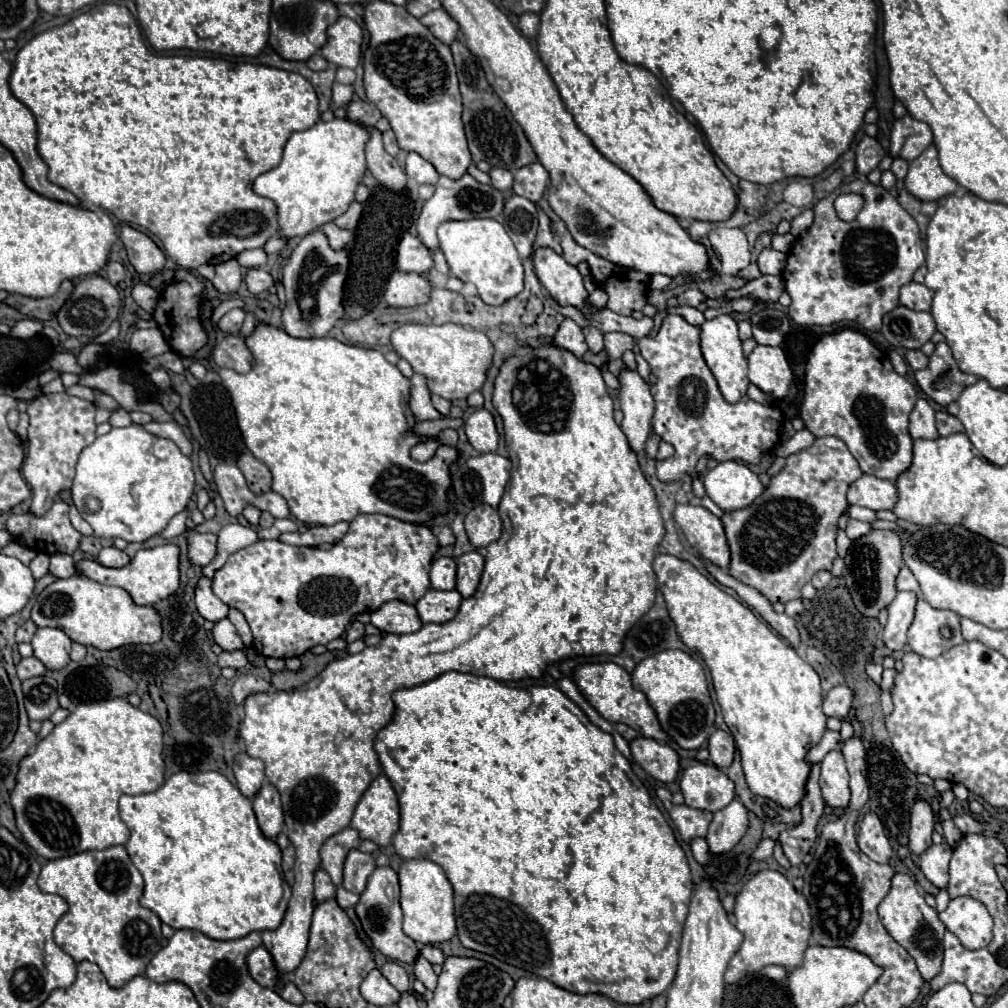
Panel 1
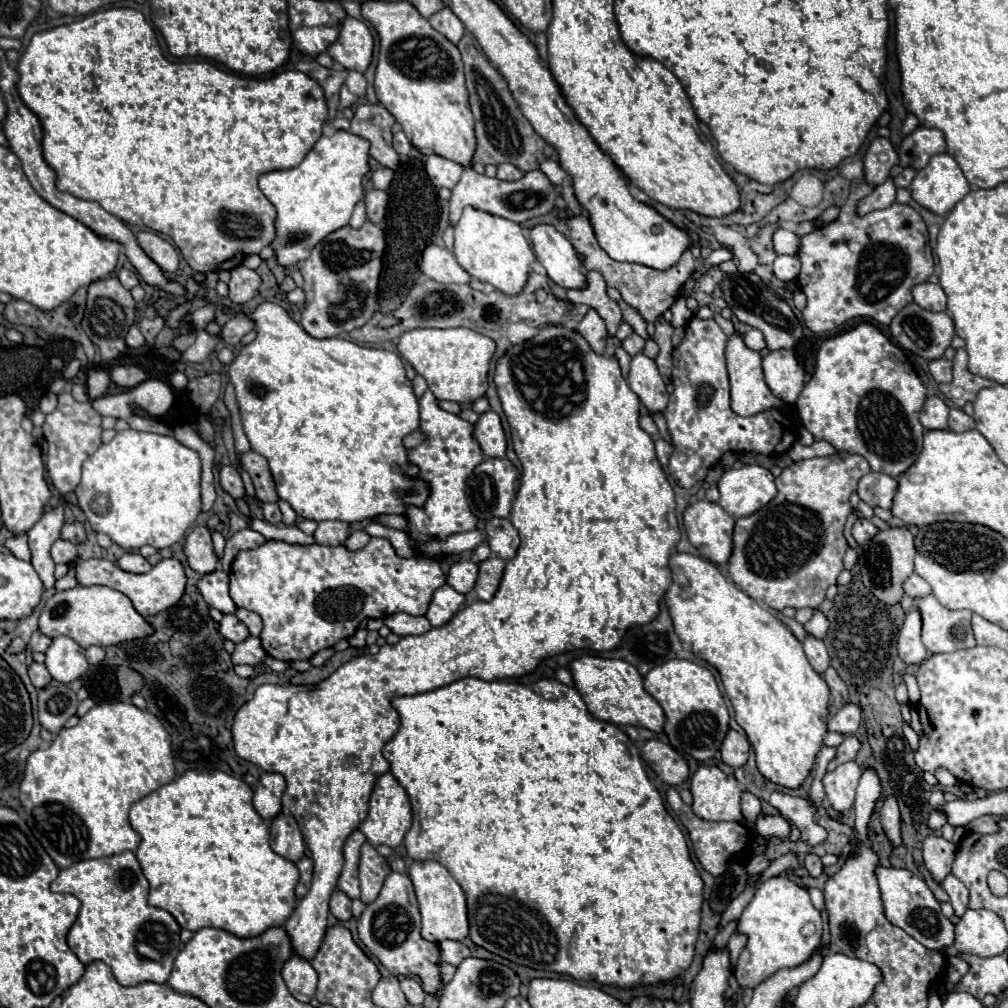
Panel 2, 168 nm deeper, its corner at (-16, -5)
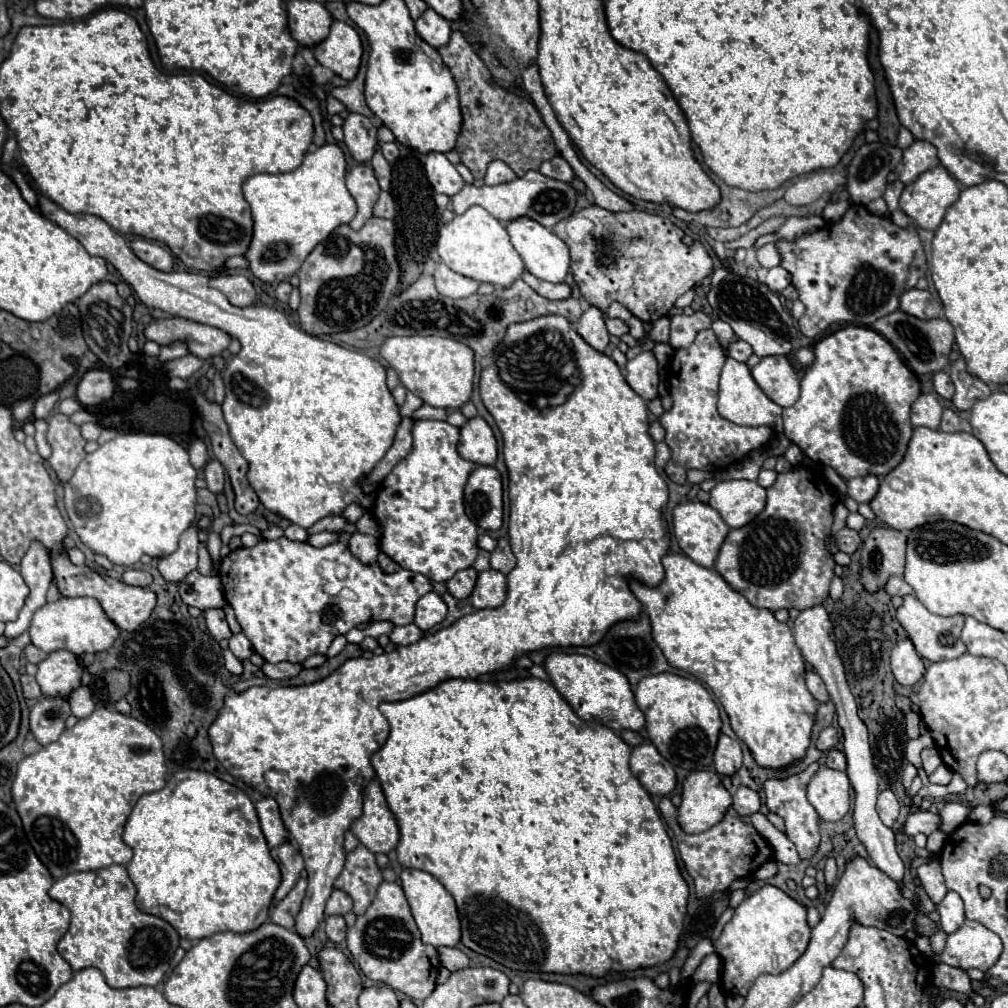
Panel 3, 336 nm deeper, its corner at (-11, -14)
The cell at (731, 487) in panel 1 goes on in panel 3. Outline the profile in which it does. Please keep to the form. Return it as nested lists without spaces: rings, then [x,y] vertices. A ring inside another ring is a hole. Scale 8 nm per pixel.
[[[739,479],[739,481],[721,481],[711,489],[711,501],[709,505],[713,509],[719,511],[719,515],[723,517],[723,521],[729,527],[743,527],[747,525],[755,515],[759,515],[765,507],[767,501],[767,493],[765,489],[757,483],[757,481],[747,481],[747,479]]]

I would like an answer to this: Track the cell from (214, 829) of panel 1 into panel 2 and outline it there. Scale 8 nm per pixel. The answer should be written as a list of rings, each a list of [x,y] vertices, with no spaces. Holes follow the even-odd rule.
[[[186,770],[132,806],[132,828],[142,838],[136,858],[150,884],[150,906],[168,910],[186,930],[196,932],[212,926],[240,938],[252,938],[288,920],[296,904],[294,886],[298,882],[298,868],[270,848],[268,824],[254,810],[252,796],[252,788],[246,782],[226,772]]]

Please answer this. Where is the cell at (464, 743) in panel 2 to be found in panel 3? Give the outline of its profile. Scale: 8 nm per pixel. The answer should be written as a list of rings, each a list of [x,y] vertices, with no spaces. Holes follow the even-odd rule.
[[[535,677],[509,683],[449,679],[439,683],[435,689],[429,689],[411,699],[397,703],[381,703],[379,711],[387,717],[391,733],[383,749],[379,749],[371,757],[371,765],[377,771],[389,809],[393,811],[399,823],[399,863],[403,867],[431,873],[453,895],[461,917],[461,941],[465,947],[475,953],[487,955],[489,959],[515,971],[563,975],[581,973],[595,979],[605,977],[609,971],[627,973],[655,967],[675,955],[683,931],[683,919],[687,915],[689,887],[679,873],[677,857],[661,821],[661,815],[657,813],[649,793],[631,773],[631,747],[609,727],[603,727],[597,721],[579,719],[549,681],[541,681]]]

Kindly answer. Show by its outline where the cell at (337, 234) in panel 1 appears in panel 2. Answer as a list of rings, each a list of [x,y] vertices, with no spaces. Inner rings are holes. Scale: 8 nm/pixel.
[[[358,202],[354,208],[354,214],[350,218],[350,226],[360,228],[364,222],[366,222],[366,206],[364,206],[364,202]]]

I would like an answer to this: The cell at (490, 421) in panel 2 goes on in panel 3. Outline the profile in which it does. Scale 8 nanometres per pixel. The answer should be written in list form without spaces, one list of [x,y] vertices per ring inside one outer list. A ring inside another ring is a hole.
[[[473,417],[461,427],[461,441],[457,451],[463,459],[477,465],[495,465],[497,461],[497,441],[483,417]]]

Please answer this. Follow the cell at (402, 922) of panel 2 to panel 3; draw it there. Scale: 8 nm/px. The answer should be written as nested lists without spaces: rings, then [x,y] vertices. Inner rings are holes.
[[[383,881],[377,889],[371,907],[357,917],[357,923],[347,931],[347,947],[361,971],[371,979],[405,993],[409,999],[427,999],[435,989],[439,973],[437,949],[421,943],[419,929],[411,915],[407,897],[399,883]]]

